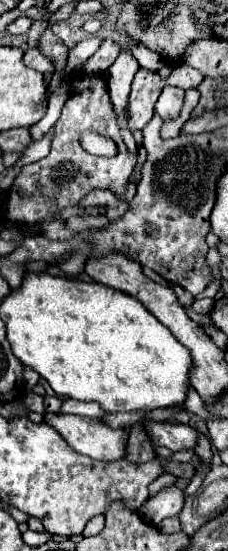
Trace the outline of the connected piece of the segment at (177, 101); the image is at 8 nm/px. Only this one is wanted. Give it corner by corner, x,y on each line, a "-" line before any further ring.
177,87
163,89
163,93
157,99
155,113
165,121
171,121
171,119
179,117
179,111
183,107
183,95
185,95
185,91
177,89

